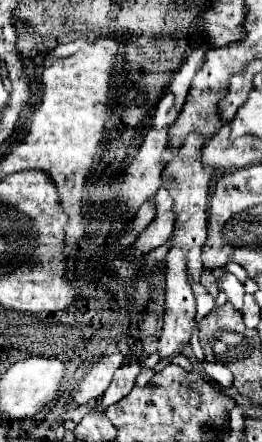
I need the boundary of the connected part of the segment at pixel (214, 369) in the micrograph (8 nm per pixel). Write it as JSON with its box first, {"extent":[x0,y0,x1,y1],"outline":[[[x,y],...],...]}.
{"extent":[203,361,232,389],"outline":[[[204,361],[203,368],[208,377],[212,379],[212,381],[216,381],[218,385],[222,385],[224,389],[232,387],[232,373],[230,373],[230,371],[228,371],[224,365],[220,363],[211,363]]]}

